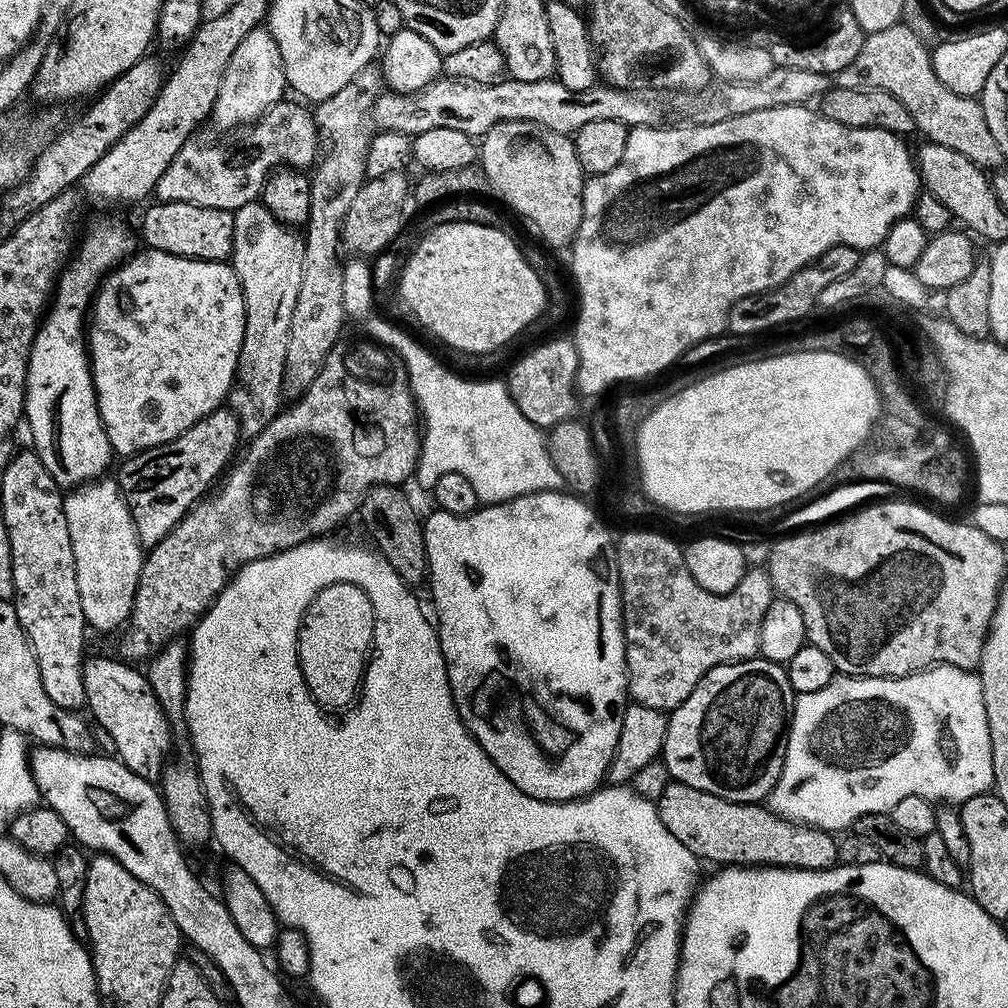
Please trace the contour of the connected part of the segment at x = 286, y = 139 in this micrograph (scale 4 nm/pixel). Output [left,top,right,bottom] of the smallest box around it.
[154,98,320,214]

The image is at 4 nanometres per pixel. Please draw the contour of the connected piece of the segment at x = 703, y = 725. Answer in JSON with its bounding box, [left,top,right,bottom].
[662,658,797,804]

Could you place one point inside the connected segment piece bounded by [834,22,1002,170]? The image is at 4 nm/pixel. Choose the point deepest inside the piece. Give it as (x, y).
(895, 59)

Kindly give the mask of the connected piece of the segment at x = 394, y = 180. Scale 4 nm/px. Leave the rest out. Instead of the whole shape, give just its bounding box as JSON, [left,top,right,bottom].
[340,172,410,258]

